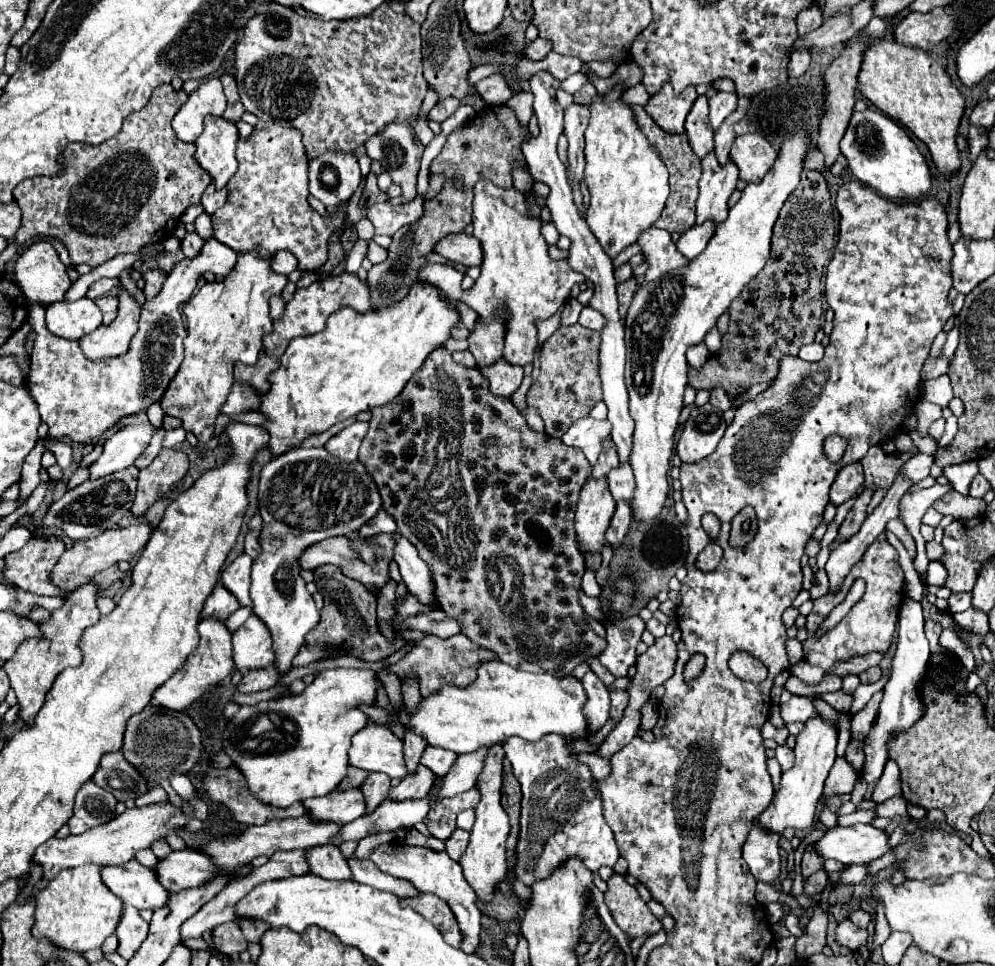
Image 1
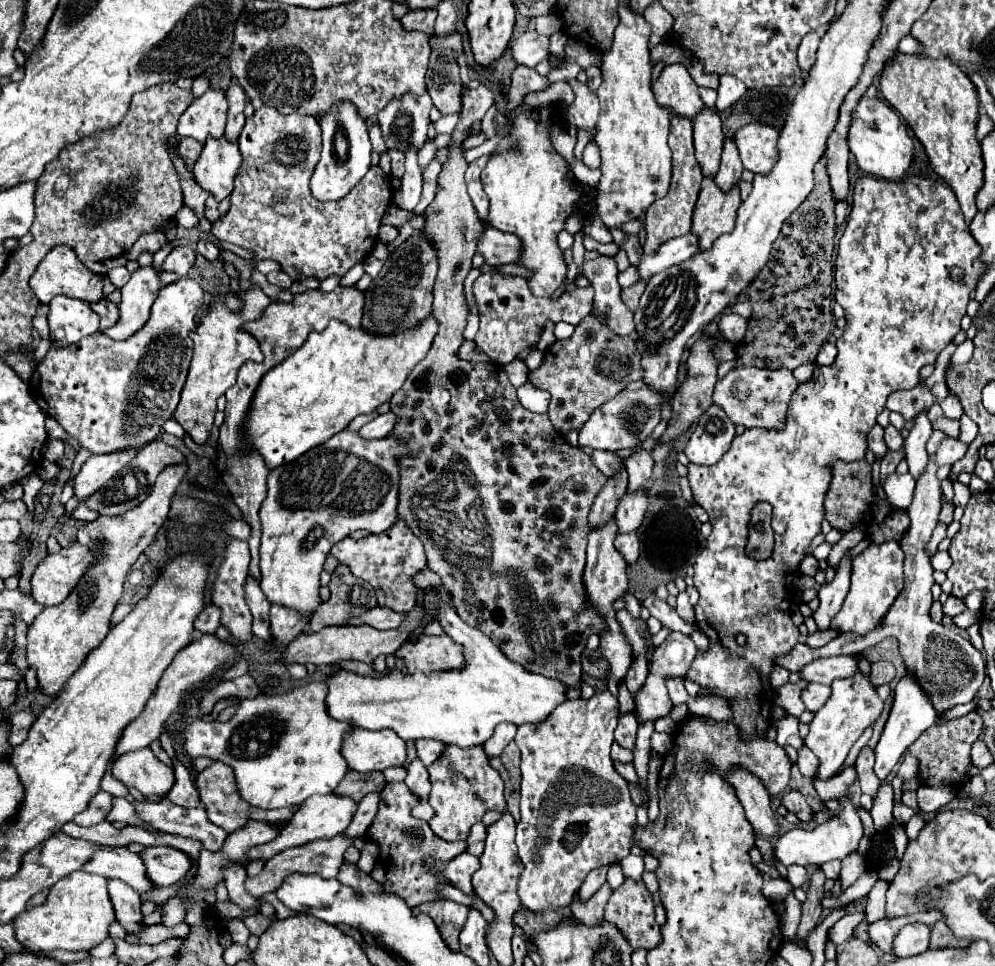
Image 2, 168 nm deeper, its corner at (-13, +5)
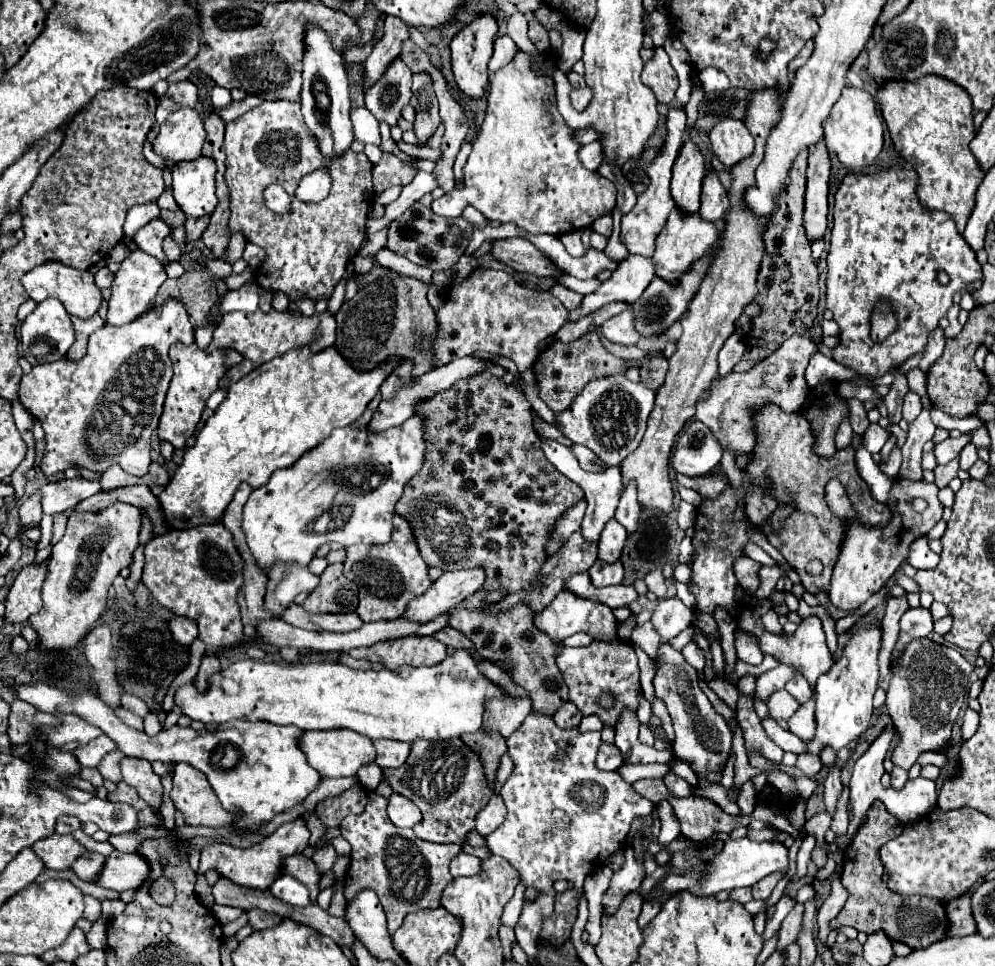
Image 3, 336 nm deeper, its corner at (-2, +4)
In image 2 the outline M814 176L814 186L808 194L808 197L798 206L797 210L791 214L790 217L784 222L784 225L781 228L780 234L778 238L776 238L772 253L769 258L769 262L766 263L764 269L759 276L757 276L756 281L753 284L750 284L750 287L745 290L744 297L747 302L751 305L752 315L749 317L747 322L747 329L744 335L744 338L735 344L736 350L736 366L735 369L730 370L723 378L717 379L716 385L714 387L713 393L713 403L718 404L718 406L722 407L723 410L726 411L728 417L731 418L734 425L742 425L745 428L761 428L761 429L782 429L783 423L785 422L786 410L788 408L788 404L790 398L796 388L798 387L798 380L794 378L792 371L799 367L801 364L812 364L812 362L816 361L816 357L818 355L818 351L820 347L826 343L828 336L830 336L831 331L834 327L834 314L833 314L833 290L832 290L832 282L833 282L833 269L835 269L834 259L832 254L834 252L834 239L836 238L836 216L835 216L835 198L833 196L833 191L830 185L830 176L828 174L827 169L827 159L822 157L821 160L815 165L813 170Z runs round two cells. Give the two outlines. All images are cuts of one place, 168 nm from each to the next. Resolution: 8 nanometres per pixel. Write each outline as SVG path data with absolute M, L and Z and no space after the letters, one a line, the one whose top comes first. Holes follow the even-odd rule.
M822 157L813 170L814 186L808 197L784 222L776 238L769 262L756 281L745 290L752 315L744 338L735 344L735 368L768 370L787 368L816 361L820 347L834 327L833 269L836 238L835 198L830 185L827 159Z
M744 367L730 370L723 378L717 379L713 393L713 403L718 404L726 411L728 417L731 418L734 425L742 425L745 428L761 428L761 429L782 429L785 422L786 410L790 398L798 387L798 380L790 369L785 367L777 370L768 370L764 368Z

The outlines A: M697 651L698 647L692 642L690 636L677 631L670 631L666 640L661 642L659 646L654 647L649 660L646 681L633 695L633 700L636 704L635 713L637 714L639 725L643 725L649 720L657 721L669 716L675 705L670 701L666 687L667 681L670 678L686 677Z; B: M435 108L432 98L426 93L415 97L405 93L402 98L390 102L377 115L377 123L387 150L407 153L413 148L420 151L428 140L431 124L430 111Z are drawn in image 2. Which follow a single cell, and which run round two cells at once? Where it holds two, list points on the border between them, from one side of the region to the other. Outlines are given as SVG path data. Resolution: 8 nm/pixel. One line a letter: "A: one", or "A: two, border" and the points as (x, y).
A: one
B: one

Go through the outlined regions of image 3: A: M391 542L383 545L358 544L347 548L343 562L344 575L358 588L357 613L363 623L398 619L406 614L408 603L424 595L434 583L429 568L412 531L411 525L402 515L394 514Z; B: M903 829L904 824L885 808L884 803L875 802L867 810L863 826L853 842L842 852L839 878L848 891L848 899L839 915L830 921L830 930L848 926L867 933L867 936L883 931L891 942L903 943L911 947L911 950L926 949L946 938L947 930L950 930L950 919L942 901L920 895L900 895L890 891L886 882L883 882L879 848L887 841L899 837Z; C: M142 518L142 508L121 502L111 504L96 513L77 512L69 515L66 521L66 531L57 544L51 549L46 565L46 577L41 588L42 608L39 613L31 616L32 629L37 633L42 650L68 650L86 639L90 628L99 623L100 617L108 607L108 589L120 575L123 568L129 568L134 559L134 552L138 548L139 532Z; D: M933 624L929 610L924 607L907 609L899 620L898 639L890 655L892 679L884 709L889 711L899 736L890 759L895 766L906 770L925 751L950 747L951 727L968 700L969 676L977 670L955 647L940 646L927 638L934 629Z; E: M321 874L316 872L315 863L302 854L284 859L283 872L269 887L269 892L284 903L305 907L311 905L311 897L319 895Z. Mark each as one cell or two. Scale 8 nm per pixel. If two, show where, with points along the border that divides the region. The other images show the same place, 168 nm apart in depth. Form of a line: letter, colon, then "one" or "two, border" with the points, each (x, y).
A: one
B: one
C: one
D: two, border (926, 637), (924, 636), (909, 642), (905, 650), (891, 665)
E: two, border (282, 874), (291, 874), (309, 890)

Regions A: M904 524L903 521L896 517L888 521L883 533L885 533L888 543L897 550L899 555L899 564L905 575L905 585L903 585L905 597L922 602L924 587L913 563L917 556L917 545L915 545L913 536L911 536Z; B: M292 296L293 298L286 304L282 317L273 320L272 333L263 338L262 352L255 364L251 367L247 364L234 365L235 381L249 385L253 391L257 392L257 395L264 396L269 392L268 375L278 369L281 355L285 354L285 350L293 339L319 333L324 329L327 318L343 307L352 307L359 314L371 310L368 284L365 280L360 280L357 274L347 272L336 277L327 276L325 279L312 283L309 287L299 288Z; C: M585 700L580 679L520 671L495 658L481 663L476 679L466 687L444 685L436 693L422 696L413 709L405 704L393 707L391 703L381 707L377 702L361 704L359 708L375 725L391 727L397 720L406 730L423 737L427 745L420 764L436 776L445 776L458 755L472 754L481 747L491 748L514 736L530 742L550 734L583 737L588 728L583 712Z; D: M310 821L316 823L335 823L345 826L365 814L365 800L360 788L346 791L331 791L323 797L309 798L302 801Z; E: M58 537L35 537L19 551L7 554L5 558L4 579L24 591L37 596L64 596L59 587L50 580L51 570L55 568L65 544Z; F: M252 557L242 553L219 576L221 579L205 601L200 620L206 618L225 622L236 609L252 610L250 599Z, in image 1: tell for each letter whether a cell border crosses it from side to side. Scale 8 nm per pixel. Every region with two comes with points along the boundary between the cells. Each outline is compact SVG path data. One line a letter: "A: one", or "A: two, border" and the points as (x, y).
A: two, border (885, 529), (890, 530), (897, 537), (913, 560)
B: one
C: two, border (427, 745), (441, 746), (452, 750), (457, 755)
D: one
E: one
F: two, border (219, 582), (230, 594), (240, 607)

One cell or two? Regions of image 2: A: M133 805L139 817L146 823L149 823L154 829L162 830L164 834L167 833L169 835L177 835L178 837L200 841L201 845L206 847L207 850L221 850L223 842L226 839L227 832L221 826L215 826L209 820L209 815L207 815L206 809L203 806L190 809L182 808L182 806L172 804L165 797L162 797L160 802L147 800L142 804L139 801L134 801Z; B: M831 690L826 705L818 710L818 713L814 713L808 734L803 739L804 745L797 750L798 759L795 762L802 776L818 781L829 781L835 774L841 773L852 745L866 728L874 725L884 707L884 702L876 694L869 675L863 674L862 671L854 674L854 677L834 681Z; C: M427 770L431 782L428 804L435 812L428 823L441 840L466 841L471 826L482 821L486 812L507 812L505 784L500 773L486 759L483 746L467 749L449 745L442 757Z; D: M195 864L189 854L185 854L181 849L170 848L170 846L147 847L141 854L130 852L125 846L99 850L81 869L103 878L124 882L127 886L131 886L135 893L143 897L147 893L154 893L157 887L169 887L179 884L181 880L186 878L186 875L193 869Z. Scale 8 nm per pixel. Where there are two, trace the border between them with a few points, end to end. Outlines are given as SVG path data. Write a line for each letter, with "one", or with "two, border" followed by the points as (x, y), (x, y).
A: one
B: two, border (804, 745), (818, 761), (814, 774), (815, 778)
C: one
D: two, border (141, 854), (148, 876), (157, 886)

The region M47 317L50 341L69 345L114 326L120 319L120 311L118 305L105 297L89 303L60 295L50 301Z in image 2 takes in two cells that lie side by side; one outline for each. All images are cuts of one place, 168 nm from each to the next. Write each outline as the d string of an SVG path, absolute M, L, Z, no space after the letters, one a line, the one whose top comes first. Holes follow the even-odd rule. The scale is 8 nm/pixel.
M60 295L50 301L47 316L49 339L59 345L75 344L80 339L95 334L101 326L99 314L86 300Z
M104 297L98 302L91 303L91 305L92 310L95 310L100 316L100 332L103 332L106 328L111 328L111 326L114 326L114 324L120 319L119 306L108 300L108 298Z

